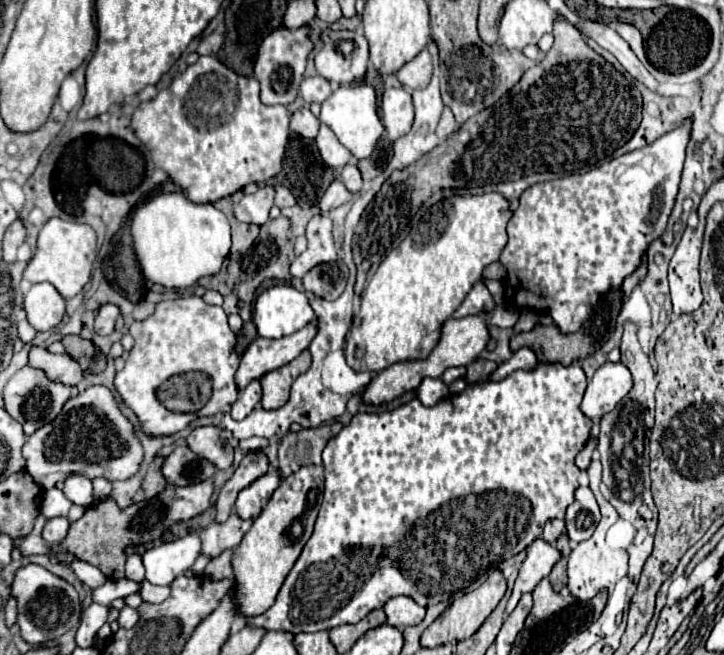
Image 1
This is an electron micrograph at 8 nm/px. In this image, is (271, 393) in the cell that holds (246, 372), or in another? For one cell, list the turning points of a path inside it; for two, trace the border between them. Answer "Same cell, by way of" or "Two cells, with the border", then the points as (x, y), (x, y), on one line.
Two cells, with the border (259, 379), (264, 374), (277, 370), (288, 364), (288, 362), (292, 362), (294, 358), (297, 358), (304, 350), (308, 349)

